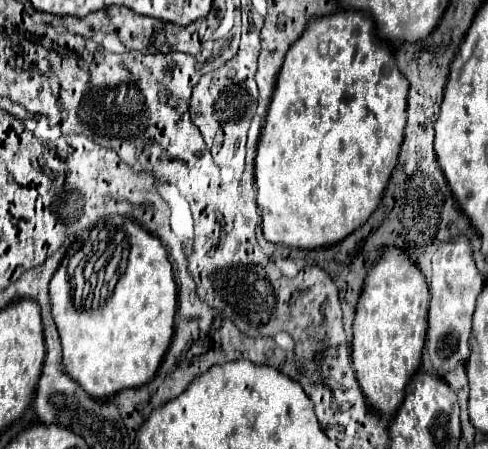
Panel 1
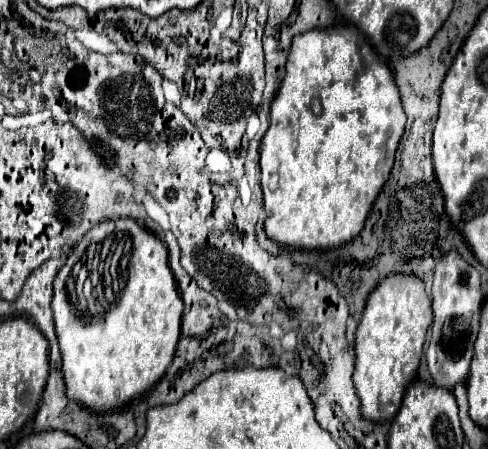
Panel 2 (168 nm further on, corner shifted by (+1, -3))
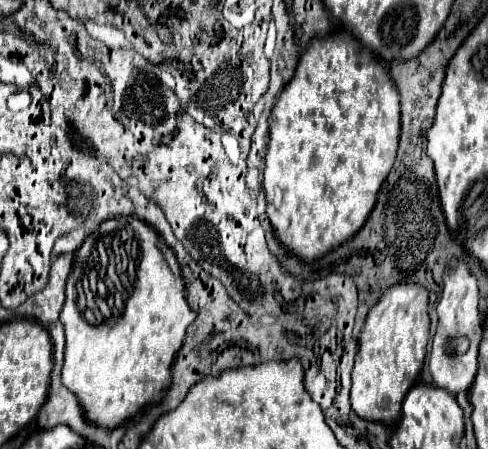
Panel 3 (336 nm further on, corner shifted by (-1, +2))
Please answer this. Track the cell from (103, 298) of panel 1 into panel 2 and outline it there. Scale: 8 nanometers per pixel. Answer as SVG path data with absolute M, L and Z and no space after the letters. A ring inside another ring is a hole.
M132 218L106 220L98 226L104 228L90 230L90 236L72 250L68 262L58 272L52 310L62 352L66 396L94 412L116 412L154 388L172 364L180 340L184 304L168 264L168 248L158 236Z

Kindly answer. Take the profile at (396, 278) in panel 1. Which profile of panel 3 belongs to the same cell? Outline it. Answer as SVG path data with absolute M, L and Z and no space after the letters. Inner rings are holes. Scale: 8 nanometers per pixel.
M396 283L388 287L368 311L358 339L358 353L352 371L352 409L368 421L396 423L408 389L418 381L428 345L428 291L420 283Z

